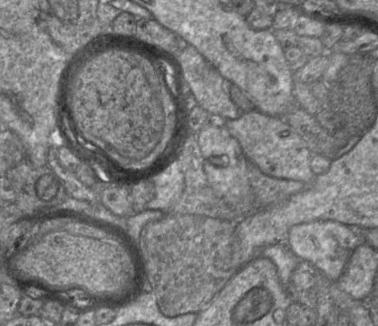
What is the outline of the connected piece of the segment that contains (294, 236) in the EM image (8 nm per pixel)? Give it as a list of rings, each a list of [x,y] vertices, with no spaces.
[[[332,220],[296,224],[286,237],[286,246],[301,262],[312,265],[331,281],[340,278],[353,250],[361,243],[359,230]]]

